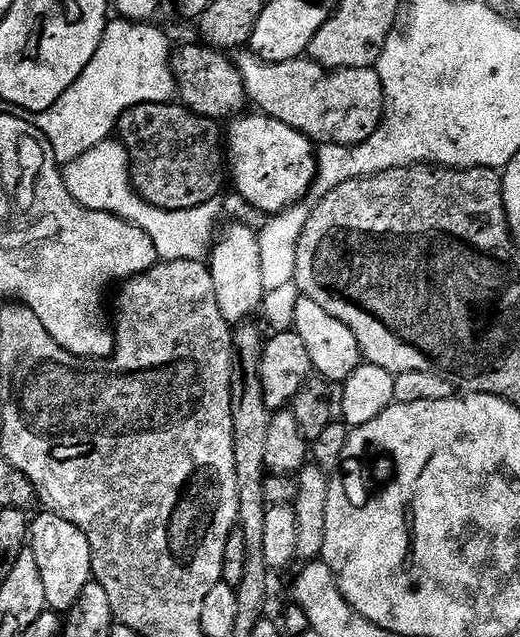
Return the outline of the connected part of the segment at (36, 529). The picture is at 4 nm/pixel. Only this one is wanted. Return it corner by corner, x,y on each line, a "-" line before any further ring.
40,512
40,517
30,522
29,547
37,555
37,568
45,586
45,599
48,610
60,615
77,603
85,583
93,580
91,572
91,548
89,539
69,519
61,519
56,513

